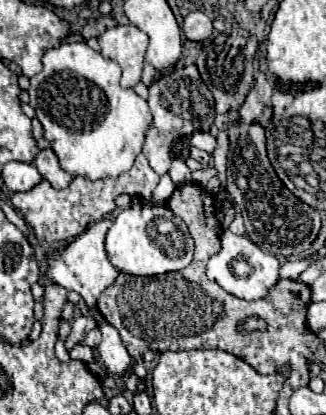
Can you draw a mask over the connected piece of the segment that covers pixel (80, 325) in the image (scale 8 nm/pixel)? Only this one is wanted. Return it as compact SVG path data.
M78 316L78 318L74 318L70 336L68 336L68 340L66 340L66 350L70 350L70 348L72 348L74 344L78 344L80 340L84 340L86 332L92 330L92 328L96 328L96 320L92 320L92 318L88 318L88 316Z

